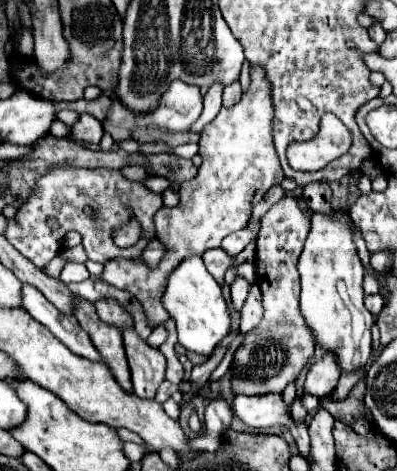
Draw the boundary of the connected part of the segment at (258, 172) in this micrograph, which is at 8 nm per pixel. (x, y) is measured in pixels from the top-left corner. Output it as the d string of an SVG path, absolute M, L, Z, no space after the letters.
M251 67L249 89L233 107L223 107L219 115L203 129L199 137L199 155L203 165L195 179L179 185L181 203L173 209L159 209L155 215L157 239L165 245L161 263L151 269L141 257L135 259L117 258L105 263L99 279L107 281L117 289L133 293L147 311L151 323L163 325L169 315L161 305L161 297L167 285L169 273L189 255L203 255L207 249L221 245L223 237L239 231L247 225L253 207L263 195L285 179L275 145L273 145L273 99L271 83L263 67Z

